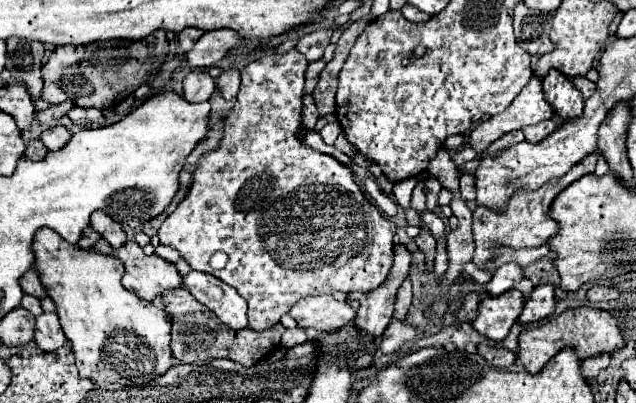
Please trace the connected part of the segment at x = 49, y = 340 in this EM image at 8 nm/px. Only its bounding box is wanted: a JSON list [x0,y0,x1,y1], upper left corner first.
[34,313,68,353]

